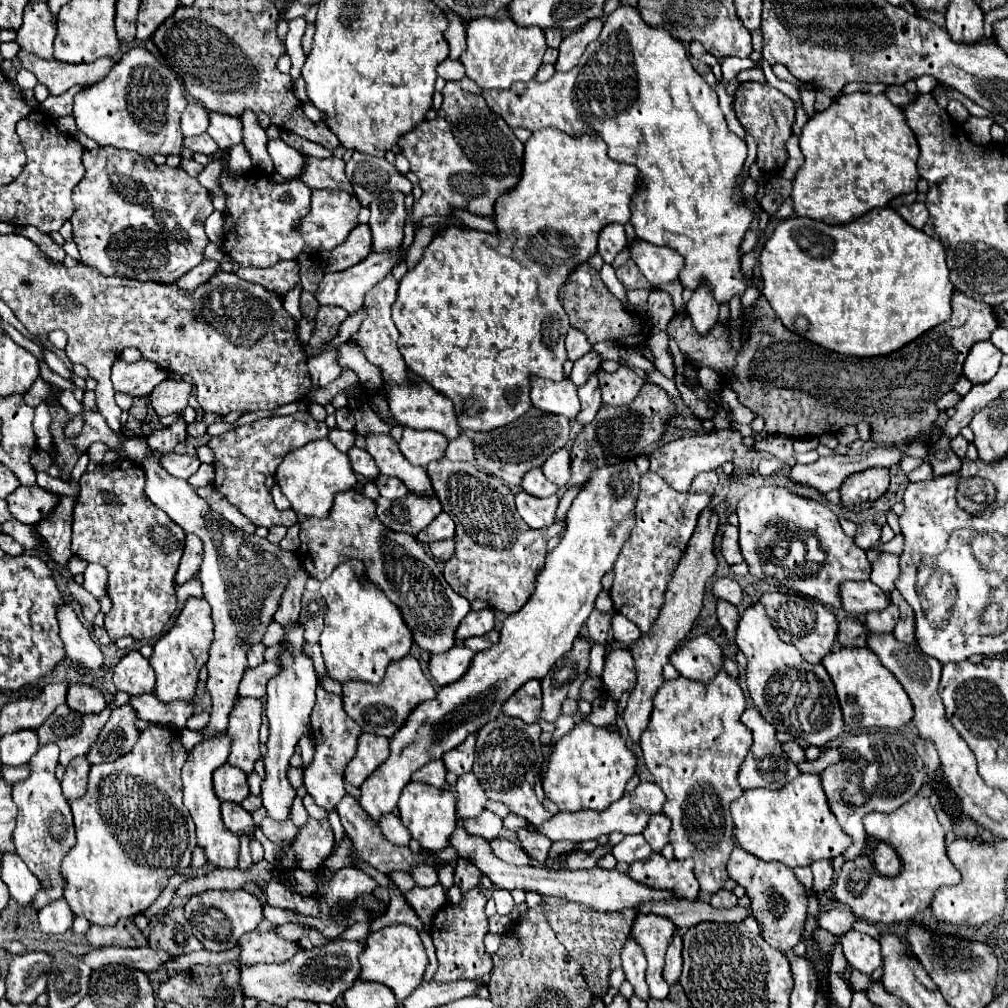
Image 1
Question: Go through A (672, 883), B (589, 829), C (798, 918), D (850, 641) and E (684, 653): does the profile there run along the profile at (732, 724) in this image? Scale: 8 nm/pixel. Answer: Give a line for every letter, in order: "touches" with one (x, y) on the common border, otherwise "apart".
A: touches (692, 869)
B: touches (664, 793)
C: touches (727, 861)
D: apart
E: touches (698, 680)

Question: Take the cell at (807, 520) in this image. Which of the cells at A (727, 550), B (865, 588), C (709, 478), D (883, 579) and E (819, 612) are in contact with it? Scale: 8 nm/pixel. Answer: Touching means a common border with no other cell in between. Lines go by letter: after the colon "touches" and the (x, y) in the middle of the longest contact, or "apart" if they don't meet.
A: touches (738, 544)
B: touches (843, 583)
C: apart
D: touches (871, 570)
E: touches (811, 598)

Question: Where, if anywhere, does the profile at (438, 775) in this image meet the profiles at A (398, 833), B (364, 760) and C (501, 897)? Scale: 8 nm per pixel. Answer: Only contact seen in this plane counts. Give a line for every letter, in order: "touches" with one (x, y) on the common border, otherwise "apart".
A: apart
B: apart
C: apart

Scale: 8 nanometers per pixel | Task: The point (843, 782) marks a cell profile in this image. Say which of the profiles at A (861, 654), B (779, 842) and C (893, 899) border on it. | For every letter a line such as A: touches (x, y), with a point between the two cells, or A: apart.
A: touches (881, 729)
B: touches (834, 815)
C: touches (884, 811)

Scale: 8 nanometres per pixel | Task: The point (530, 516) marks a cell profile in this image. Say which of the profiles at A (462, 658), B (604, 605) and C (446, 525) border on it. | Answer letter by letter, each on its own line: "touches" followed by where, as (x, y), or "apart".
A: apart
B: apart
C: apart

